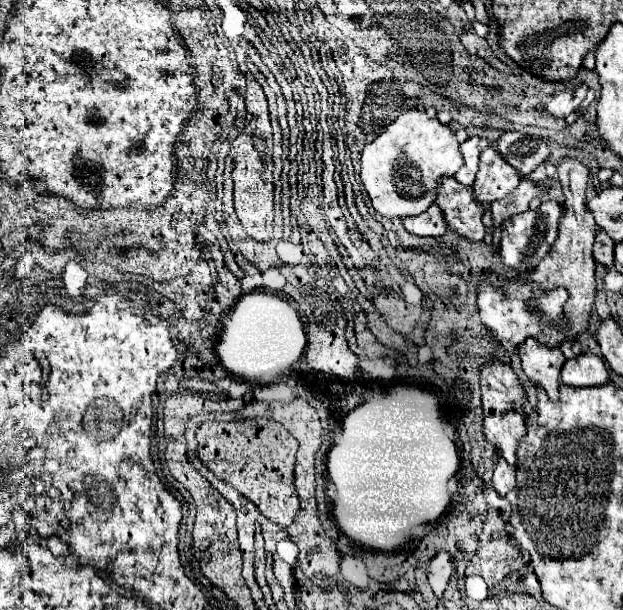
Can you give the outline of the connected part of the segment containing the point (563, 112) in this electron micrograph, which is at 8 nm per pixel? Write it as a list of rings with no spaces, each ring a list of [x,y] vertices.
[[[577,84],[577,86],[571,86],[555,96],[549,98],[547,102],[547,112],[555,118],[565,118],[569,116],[575,108],[579,108],[579,104],[585,100],[585,94],[587,94],[587,86],[585,84]]]

